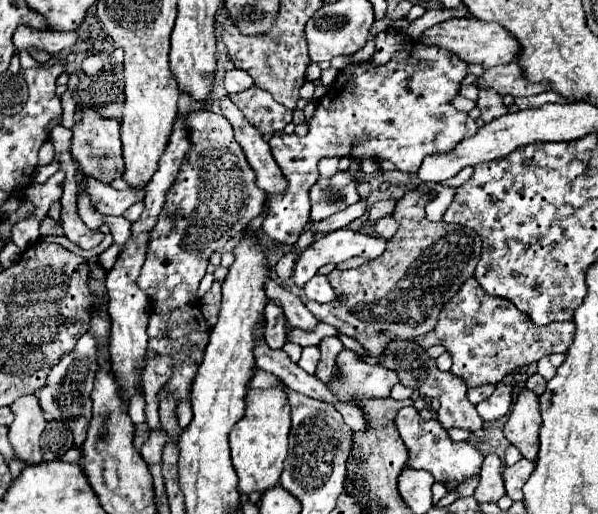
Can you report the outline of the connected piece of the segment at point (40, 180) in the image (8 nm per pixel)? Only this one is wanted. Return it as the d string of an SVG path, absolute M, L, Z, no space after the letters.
M56 159L50 163L50 165L46 165L44 167L36 167L34 175L32 177L33 183L43 184L45 183L50 176L52 176L55 172L58 171L58 162Z

